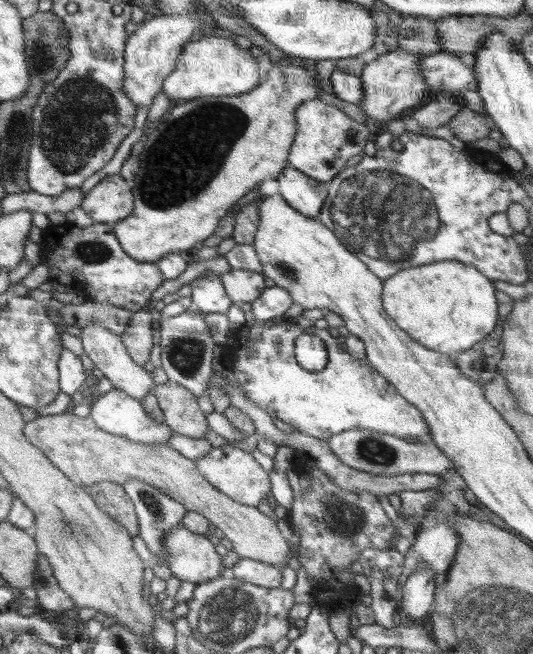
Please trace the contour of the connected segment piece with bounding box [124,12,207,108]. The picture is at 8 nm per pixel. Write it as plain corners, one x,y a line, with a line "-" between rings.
155,12
155,16
146,23
136,27
126,44
125,54
125,95
129,96
135,106
149,108
154,96
162,91
165,79
177,67
180,54
185,51
186,44
194,39
195,32
203,35
203,28
207,27
195,14
164,14

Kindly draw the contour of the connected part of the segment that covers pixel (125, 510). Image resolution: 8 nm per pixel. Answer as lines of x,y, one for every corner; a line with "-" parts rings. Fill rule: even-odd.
110,481
93,483
88,493
102,512
126,528
130,536
138,535
138,520
135,504
121,484

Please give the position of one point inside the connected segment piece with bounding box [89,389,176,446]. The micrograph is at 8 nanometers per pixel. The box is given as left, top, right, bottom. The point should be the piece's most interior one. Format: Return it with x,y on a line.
115,412

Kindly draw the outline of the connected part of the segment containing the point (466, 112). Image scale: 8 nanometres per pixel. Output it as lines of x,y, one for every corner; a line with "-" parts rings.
466,107
454,119
449,120
453,134
467,145
482,138
488,138
494,122
488,114
480,114

